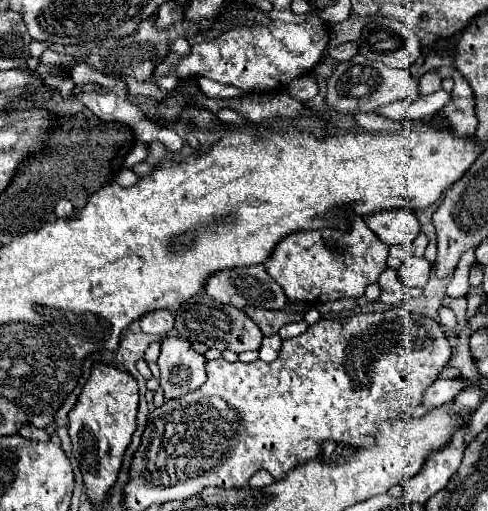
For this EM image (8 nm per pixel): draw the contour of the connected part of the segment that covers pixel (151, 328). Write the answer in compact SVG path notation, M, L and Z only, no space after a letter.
M157 310L157 312L149 312L147 316L143 316L139 320L139 326L143 332L147 334L157 334L157 336L165 336L175 324L175 316L169 310Z

